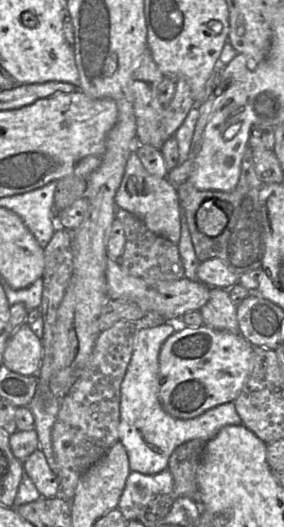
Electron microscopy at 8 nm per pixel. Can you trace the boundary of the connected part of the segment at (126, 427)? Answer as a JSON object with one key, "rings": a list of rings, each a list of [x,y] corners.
{"rings":[[[181,321],[165,322],[159,326],[138,329],[134,350],[121,384],[119,441],[124,445],[131,472],[154,475],[168,468],[173,451],[182,443],[200,439],[207,442],[221,428],[242,424],[235,403],[214,407],[192,419],[170,415],[159,399],[159,354],[163,343],[182,325]]]}

